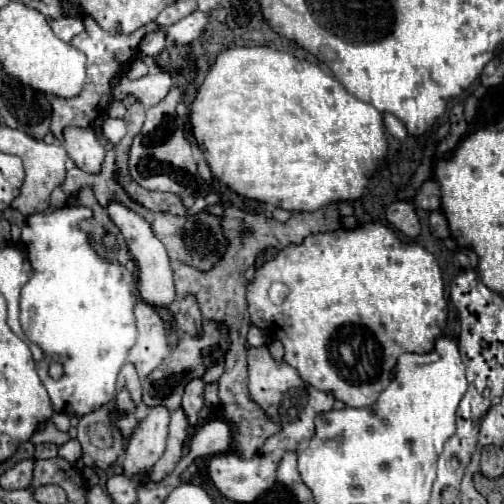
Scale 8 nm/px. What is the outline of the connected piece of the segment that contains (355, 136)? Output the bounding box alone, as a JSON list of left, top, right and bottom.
[191,47,387,211]

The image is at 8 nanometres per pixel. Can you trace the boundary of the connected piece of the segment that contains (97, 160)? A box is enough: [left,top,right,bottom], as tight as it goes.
[63,127,105,173]

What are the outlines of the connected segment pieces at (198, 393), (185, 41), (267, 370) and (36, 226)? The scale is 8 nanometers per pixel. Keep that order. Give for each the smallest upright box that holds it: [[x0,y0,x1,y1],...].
[[183,379,203,431],[165,11,207,45],[209,347,335,503],[18,205,137,417]]

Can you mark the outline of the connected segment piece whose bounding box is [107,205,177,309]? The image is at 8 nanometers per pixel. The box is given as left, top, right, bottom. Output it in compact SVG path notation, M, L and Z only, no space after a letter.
M111 205L111 207L107 207L107 211L109 211L109 217L113 219L113 223L123 233L133 259L137 261L137 269L139 269L139 273L137 273L139 297L143 301L147 301L149 305L157 305L157 307L169 309L177 301L177 291L175 291L175 285L173 285L173 273L171 273L169 257L167 257L167 251L165 251L163 243L153 235L149 223L143 217L139 217L137 213L129 211L127 207Z

